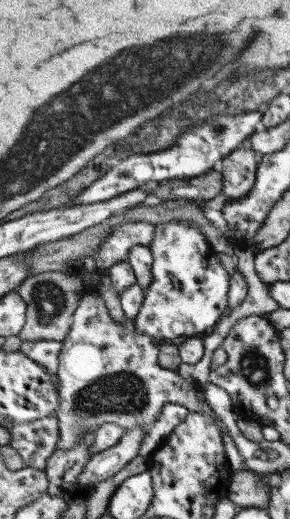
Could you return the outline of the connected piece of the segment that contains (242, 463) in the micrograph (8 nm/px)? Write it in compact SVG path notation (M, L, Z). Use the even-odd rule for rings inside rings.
M88 289L81 300L80 307L74 315L74 323L72 323L70 334L66 335L67 339L63 342L63 350L60 352L59 379L61 397L61 406L56 411L56 416L60 423L60 441L57 449L62 451L70 451L74 447L78 447L78 443L82 441L86 431L97 431L100 425L104 423L118 423L120 427L124 427L127 431L134 429L136 425L140 425L144 429L144 433L151 431L154 423L158 421L160 413L168 403L179 403L184 407L192 409L194 413L204 413L216 419L218 427L224 433L225 451L231 462L235 474L248 474L249 467L246 464L246 458L242 456L236 440L232 438L232 434L228 431L228 426L224 421L220 420L220 416L216 415L216 410L210 406L210 403L200 396L202 385L188 382L186 378L180 376L177 370L166 369L159 364L159 353L161 342L156 341L154 337L139 333L136 326L136 320L127 318L124 323L117 323L112 319L106 301L102 296L95 293L94 290Z

